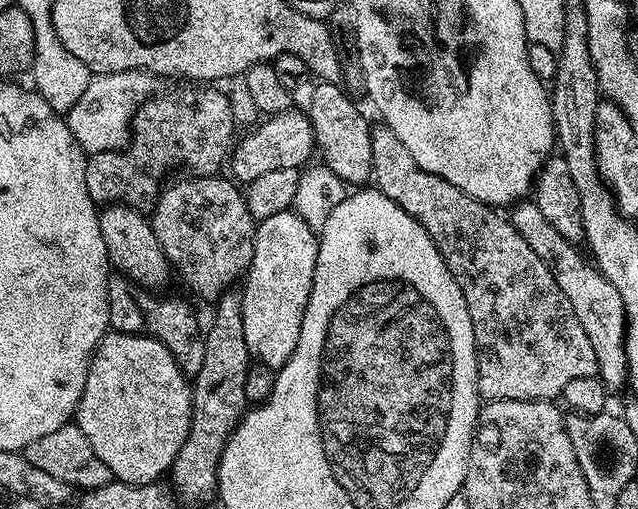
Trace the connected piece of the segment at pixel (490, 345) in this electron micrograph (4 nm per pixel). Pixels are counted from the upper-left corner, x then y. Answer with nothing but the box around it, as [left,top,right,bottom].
[371,127,599,402]

